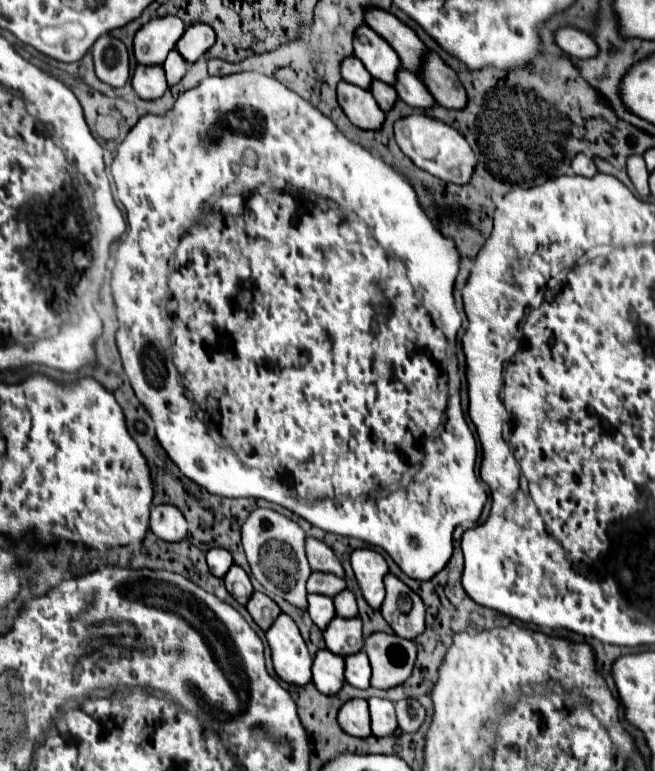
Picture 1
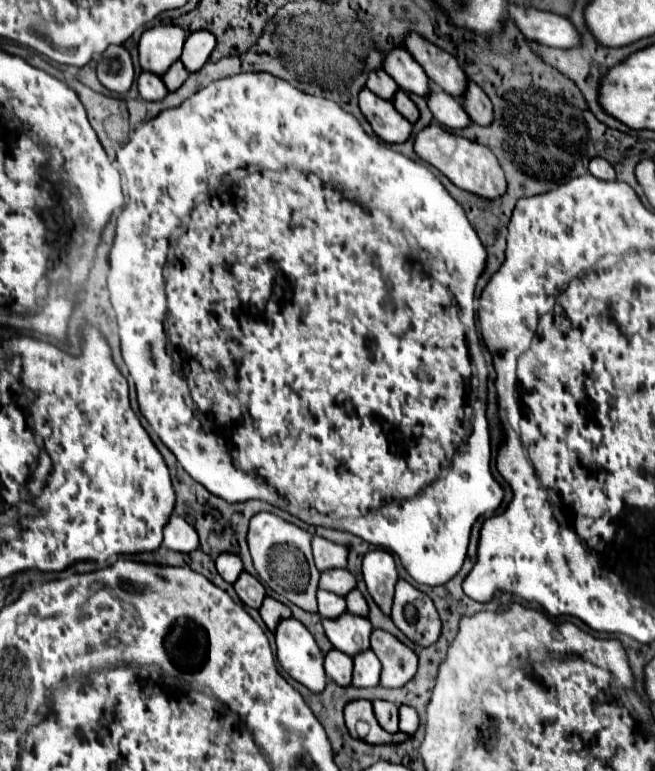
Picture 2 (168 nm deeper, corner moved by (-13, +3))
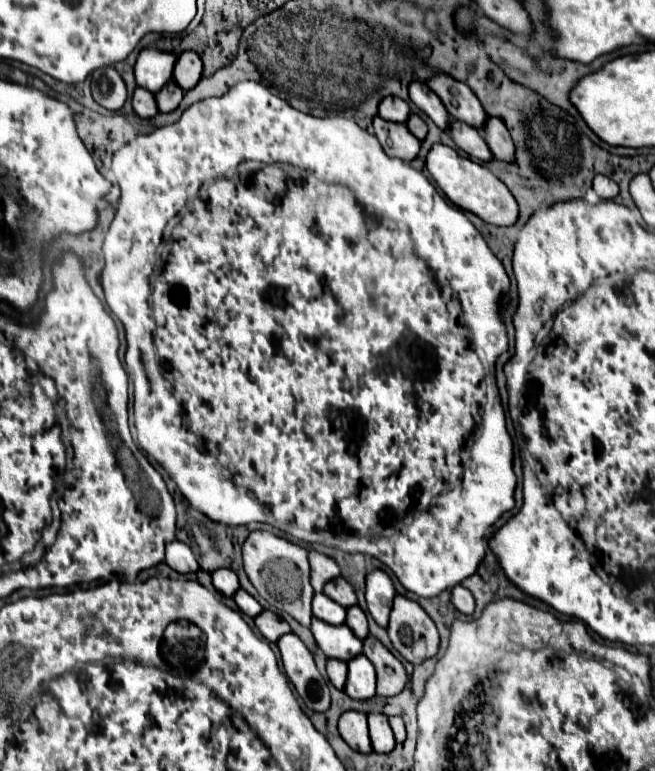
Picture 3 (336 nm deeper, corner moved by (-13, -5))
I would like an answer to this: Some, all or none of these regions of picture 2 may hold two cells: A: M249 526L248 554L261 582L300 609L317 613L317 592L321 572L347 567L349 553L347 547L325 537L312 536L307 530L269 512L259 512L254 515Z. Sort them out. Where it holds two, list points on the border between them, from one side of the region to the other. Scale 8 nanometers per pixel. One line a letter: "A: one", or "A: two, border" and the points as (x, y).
A: two, border (313, 536), (310, 541), (311, 553), (313, 563), (320, 572)

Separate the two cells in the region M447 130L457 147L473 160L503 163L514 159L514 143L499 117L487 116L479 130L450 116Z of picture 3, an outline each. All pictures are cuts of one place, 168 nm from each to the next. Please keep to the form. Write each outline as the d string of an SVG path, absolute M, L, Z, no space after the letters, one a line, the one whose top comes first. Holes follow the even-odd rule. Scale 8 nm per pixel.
M450 116L447 130L450 133L450 137L452 137L452 141L465 155L478 162L492 163L494 161L483 132L478 128L471 127L471 125L462 121L458 122L454 117Z
M487 116L481 132L496 162L510 162L514 159L514 143L499 117Z

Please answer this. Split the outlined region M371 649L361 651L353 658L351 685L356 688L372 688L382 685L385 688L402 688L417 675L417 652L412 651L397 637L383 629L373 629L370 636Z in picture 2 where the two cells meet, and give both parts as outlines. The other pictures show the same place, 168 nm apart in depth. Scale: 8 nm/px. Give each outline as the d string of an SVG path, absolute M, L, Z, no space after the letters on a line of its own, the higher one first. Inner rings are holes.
M373 629L370 636L371 651L381 663L379 685L402 688L417 675L417 652L412 651L397 637L383 629Z
M361 651L353 658L353 675L351 685L356 688L372 688L379 685L381 663L371 651Z

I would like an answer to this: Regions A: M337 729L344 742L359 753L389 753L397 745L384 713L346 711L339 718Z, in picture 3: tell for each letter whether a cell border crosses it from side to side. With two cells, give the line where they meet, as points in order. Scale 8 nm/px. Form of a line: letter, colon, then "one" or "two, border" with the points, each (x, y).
A: two, border (367, 714), (366, 721), (373, 751)

